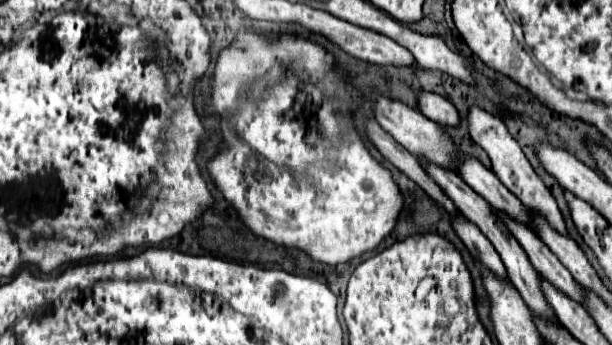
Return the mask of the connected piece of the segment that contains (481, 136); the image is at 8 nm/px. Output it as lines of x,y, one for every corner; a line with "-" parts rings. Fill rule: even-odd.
472,105
468,109
468,115
466,115
466,121
468,121
468,129
470,129
470,137
476,145
480,145
490,161
492,161
492,171
496,173
496,177
524,203
528,205
530,209
536,209
540,213
544,213
544,217
548,217
548,221
552,221
552,225
556,225
556,229
560,229
560,233
566,233
566,225
564,225
564,219
558,211
558,205
554,201
554,197
550,195
550,189
542,183
542,179
534,173
532,165
528,163
528,159
524,157
520,145
514,141
514,137
508,133
504,121
484,109
480,109
478,105

